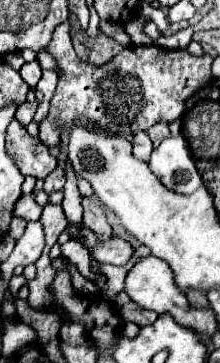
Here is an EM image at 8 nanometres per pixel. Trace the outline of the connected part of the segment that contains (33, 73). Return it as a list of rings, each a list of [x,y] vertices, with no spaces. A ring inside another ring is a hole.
[[[33,61],[33,63],[25,63],[25,65],[21,67],[21,71],[19,71],[19,73],[23,75],[25,83],[27,83],[29,87],[33,87],[33,89],[35,89],[37,81],[41,79],[41,65],[39,65],[39,61]]]

